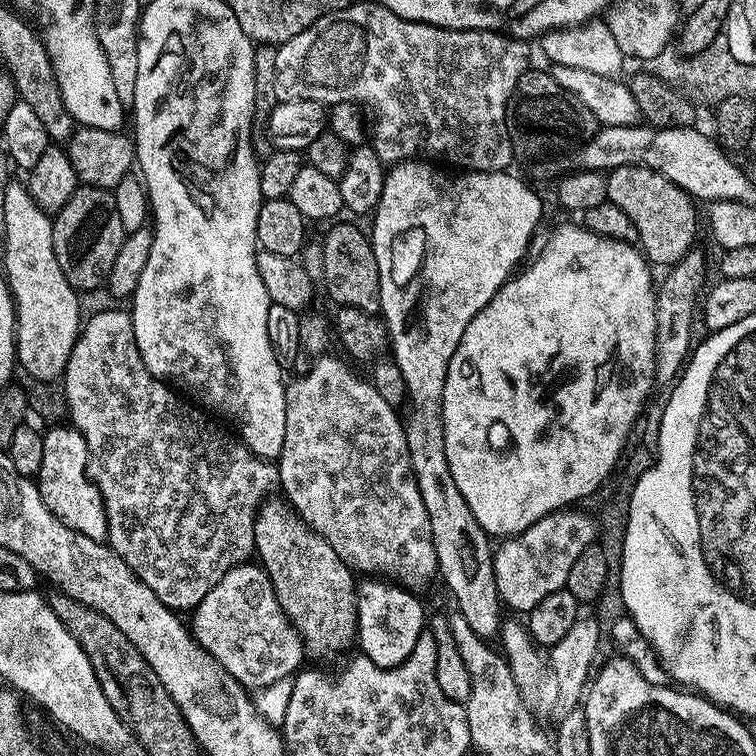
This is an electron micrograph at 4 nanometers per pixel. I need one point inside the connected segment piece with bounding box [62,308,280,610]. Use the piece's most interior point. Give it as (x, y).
(181, 494)

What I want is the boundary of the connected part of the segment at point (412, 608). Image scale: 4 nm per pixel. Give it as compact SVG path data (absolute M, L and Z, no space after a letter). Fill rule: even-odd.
M364 578L359 581L358 595L356 598L356 639L360 644L359 651L370 662L374 662L380 668L393 668L398 666L414 650L414 642L418 642L420 633L425 631L426 616L424 620L424 608L415 591L409 590L396 582L385 582L380 578Z

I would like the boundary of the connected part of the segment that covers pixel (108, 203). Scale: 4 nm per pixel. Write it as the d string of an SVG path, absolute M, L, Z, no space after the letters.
M77 187L70 202L55 213L52 221L54 258L58 258L62 274L66 274L66 282L80 294L94 291L99 284L101 287L107 281L110 266L114 266L114 258L118 258L118 250L122 250L125 235L112 192L107 188Z

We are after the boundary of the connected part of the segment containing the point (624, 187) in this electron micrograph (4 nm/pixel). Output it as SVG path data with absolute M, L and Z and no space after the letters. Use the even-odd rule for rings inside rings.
M622 166L607 173L607 203L618 206L638 230L638 244L653 265L677 264L693 251L696 240L696 208L691 196L670 178L642 166Z

